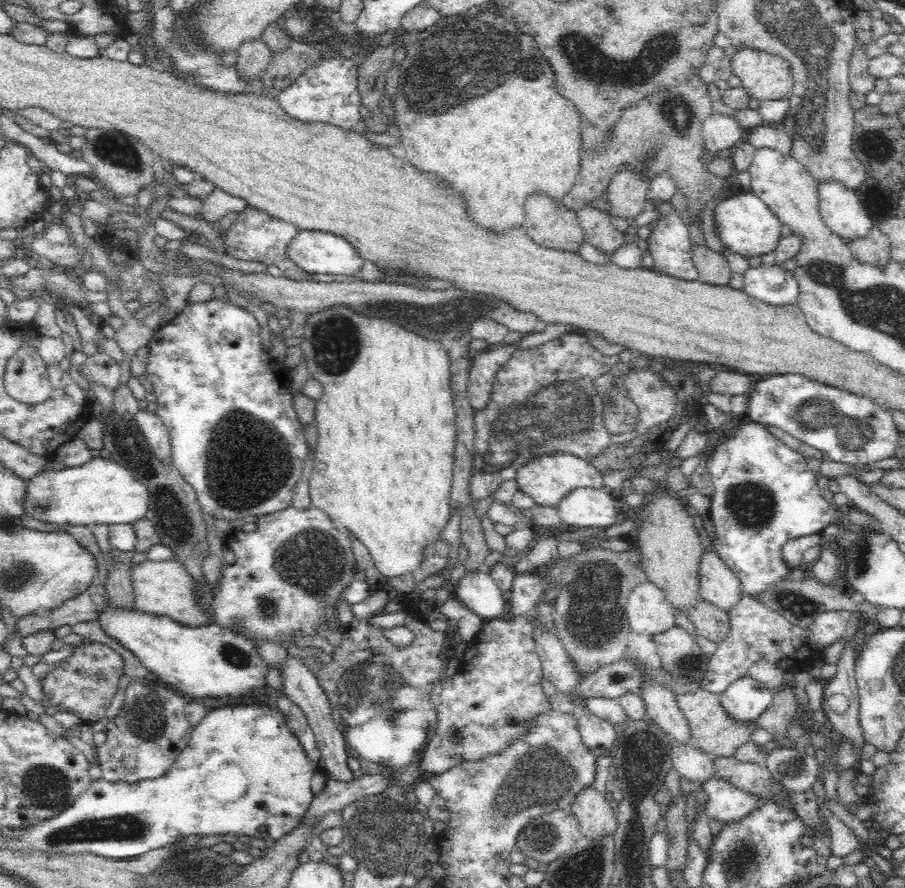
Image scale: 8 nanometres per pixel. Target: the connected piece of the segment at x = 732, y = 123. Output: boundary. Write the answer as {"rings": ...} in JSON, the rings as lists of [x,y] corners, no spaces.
{"rings":[[[714,109],[706,118],[703,126],[704,160],[712,160],[716,152],[722,148],[733,149],[738,143],[745,140],[745,130],[741,128],[737,119],[724,115]]]}

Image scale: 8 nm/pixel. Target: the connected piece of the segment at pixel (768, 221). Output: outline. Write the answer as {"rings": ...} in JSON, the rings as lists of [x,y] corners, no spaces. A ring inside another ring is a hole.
{"rings":[[[738,194],[726,198],[715,211],[719,236],[726,248],[746,259],[748,256],[762,256],[775,250],[783,239],[786,230],[781,219],[772,212],[756,194]]]}

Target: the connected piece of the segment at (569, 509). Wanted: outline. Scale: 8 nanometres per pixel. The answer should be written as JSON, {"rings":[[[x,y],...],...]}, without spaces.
{"rings":[[[578,488],[578,490],[570,492],[566,498],[562,498],[562,502],[560,502],[560,506],[557,508],[563,522],[563,527],[576,529],[580,526],[586,526],[607,529],[610,526],[614,526],[618,522],[618,513],[623,508],[621,503],[616,500],[616,497],[616,493],[607,493],[604,489]]]}

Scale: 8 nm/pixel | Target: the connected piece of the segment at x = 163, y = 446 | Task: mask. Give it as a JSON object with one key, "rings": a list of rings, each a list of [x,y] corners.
{"rings":[[[139,408],[132,418],[135,426],[140,429],[148,444],[154,449],[156,457],[162,461],[172,461],[171,447],[169,444],[169,433],[164,421],[155,412],[146,408]]]}

